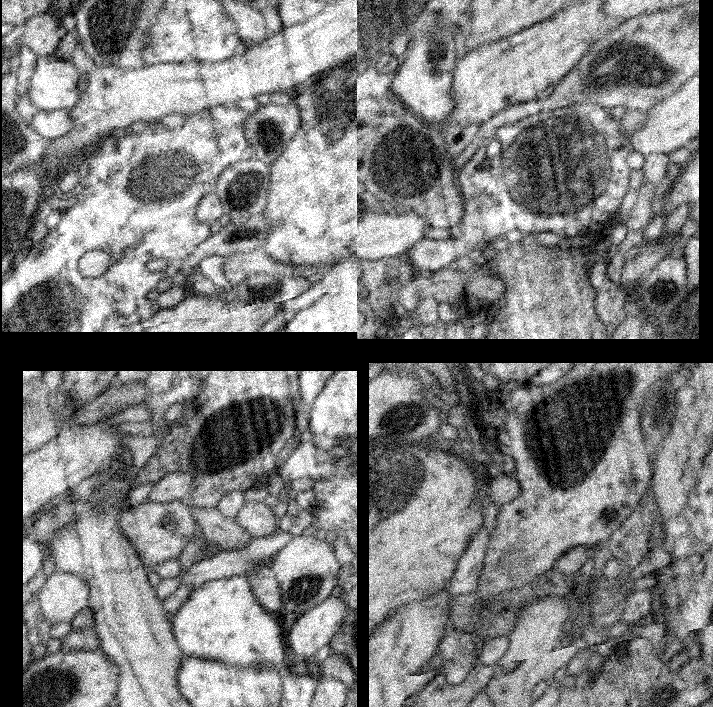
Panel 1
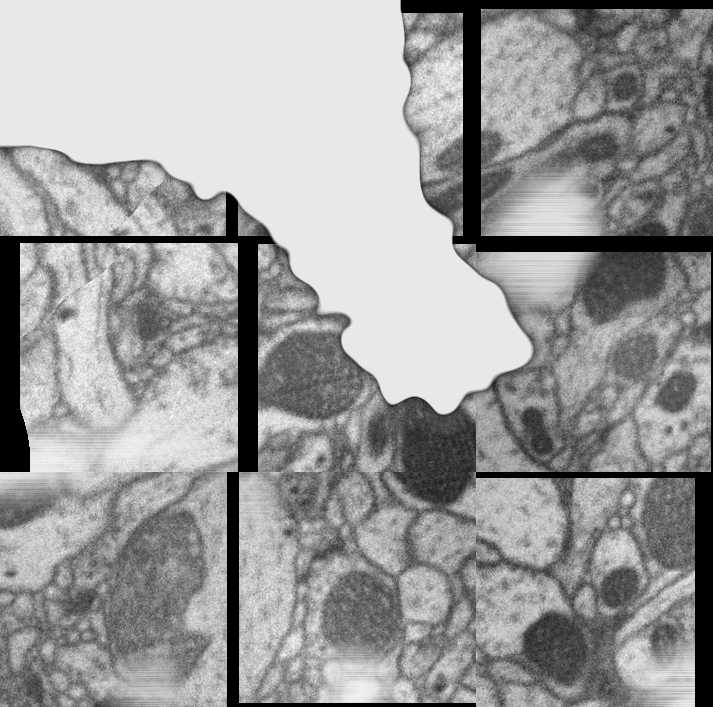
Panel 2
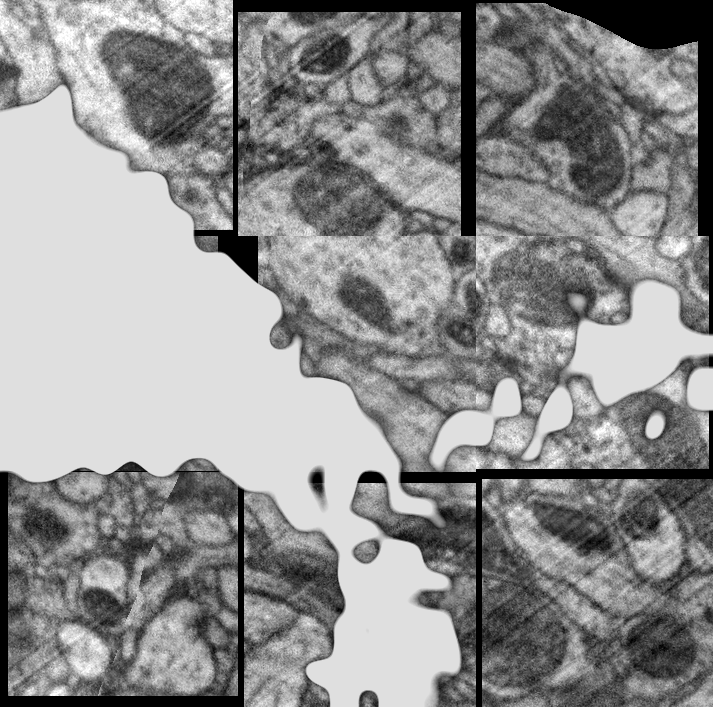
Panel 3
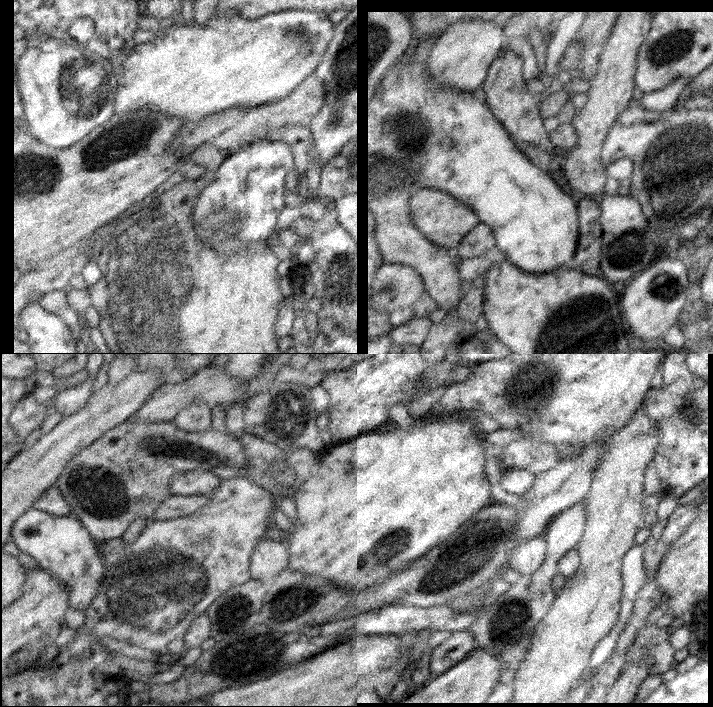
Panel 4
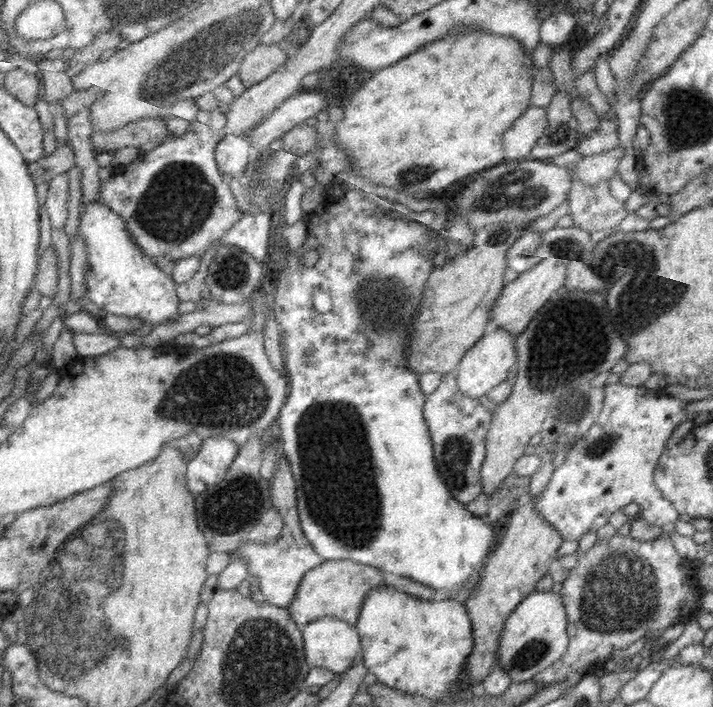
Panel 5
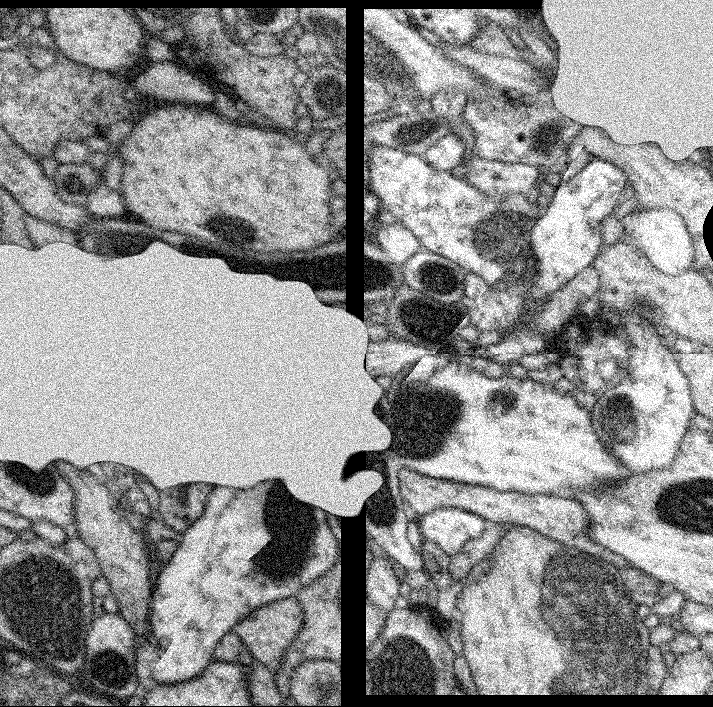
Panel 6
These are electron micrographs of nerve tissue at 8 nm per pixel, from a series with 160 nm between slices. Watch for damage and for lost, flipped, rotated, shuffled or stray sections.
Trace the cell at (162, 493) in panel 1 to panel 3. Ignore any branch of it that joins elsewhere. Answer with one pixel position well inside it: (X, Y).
(209, 528)

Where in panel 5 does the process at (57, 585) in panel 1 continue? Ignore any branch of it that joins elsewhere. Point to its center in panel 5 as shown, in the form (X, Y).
(329, 643)

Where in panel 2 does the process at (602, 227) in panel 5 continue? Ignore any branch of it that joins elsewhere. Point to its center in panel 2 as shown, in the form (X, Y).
(654, 165)

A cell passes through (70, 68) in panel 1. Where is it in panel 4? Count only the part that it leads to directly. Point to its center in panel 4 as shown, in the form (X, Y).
(64, 546)

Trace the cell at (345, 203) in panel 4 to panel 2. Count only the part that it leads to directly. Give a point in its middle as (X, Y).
(352, 490)

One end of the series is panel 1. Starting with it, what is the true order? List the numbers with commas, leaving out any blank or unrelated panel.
1, 3, 4, 6, 2, 5

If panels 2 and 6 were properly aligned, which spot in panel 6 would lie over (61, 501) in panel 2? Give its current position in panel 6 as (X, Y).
(671, 517)

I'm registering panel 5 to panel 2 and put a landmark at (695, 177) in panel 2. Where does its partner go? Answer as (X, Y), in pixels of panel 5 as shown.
(611, 232)

